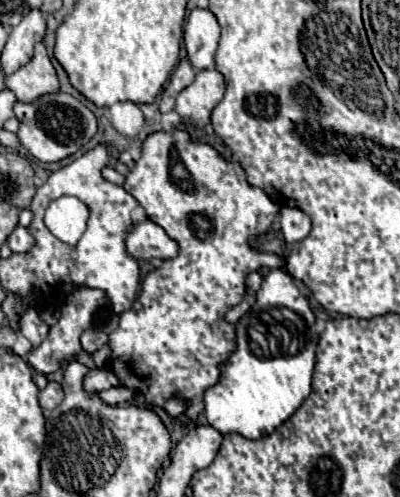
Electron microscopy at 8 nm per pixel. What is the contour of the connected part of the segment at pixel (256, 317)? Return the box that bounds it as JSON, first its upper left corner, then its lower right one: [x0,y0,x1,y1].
[205,269,317,439]

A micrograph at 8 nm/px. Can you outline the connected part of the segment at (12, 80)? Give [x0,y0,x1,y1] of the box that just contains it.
[5,43,59,103]

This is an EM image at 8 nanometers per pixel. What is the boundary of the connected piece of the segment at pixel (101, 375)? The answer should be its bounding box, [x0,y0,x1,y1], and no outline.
[85,367,117,393]

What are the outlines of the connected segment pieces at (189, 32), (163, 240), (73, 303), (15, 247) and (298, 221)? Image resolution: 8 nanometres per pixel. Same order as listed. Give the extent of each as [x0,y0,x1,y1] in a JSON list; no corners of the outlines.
[[185,9,219,69],[125,219,177,259],[27,289,105,375],[7,225,35,253],[281,207,311,245]]

